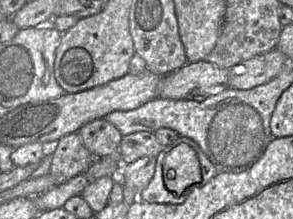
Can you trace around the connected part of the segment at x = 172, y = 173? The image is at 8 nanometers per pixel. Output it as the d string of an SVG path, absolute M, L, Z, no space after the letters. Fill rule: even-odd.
M179 144L166 156L163 180L166 188L174 194L190 190L201 181L202 171L196 152L187 144Z

